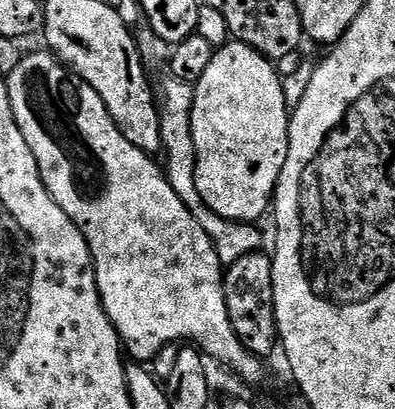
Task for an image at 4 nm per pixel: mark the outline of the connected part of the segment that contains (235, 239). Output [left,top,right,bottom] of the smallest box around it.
[160,77,264,265]

